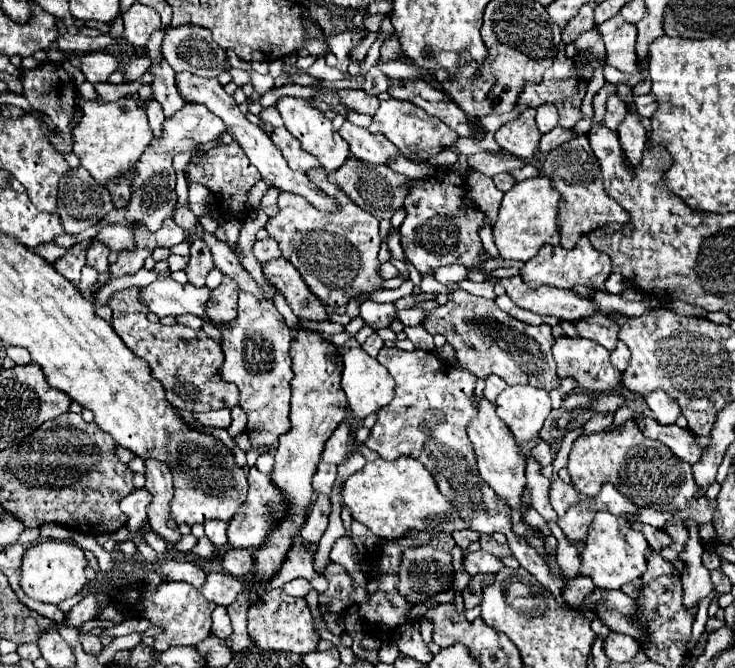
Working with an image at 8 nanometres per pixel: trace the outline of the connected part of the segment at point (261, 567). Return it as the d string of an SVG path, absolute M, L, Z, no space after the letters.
M296 327L292 331L290 355L294 363L292 411L290 411L292 429L280 435L280 445L274 455L276 465L272 471L272 481L276 481L278 489L284 493L290 505L290 515L268 535L268 541L260 549L256 549L256 577L248 583L256 591L262 591L266 581L272 575L276 575L276 571L282 567L286 551L292 545L292 537L302 529L306 519L304 511L310 507L310 503L316 497L316 491L312 489L312 475L320 461L324 443L346 417L346 395L340 387L340 377L344 367L340 349L328 339L324 339L320 333L304 327Z

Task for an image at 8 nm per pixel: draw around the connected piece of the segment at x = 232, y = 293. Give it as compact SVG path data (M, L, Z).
M224 277L224 281L212 291L208 305L204 307L204 317L214 325L232 321L232 317L236 317L236 297L236 283L230 277Z

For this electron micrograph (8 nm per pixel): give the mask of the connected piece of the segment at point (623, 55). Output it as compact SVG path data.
M616 15L598 25L598 31L606 45L608 65L624 73L638 73L640 63L636 61L636 27Z

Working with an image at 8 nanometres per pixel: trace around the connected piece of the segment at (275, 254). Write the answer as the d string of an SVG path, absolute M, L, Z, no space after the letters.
M266 239L266 241L256 241L254 243L254 255L258 257L260 263L268 263L274 259L280 259L282 253L278 249L278 243L274 239Z

